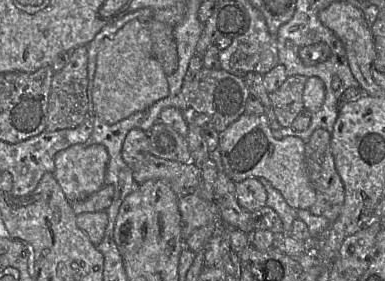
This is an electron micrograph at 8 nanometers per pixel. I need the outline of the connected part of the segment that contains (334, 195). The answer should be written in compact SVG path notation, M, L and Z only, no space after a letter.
M323 128L314 130L305 142L304 156L316 193L316 200L308 210L333 223L342 210L345 190L331 152L331 132Z

